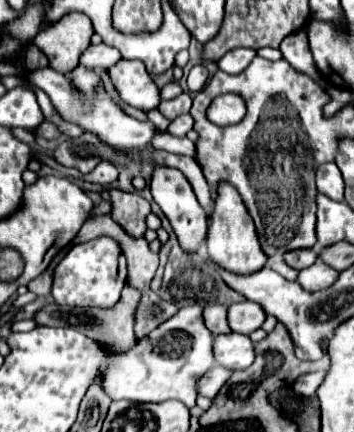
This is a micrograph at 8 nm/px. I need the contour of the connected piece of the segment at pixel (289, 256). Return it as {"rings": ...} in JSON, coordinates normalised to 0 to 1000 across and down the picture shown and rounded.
{"rings":[[[831,576],[831,581],[814,581],[802,590],[802,600],[819,618],[847,627],[847,623],[864,623],[864,618],[887,613],[898,604],[898,586],[887,576]]]}

